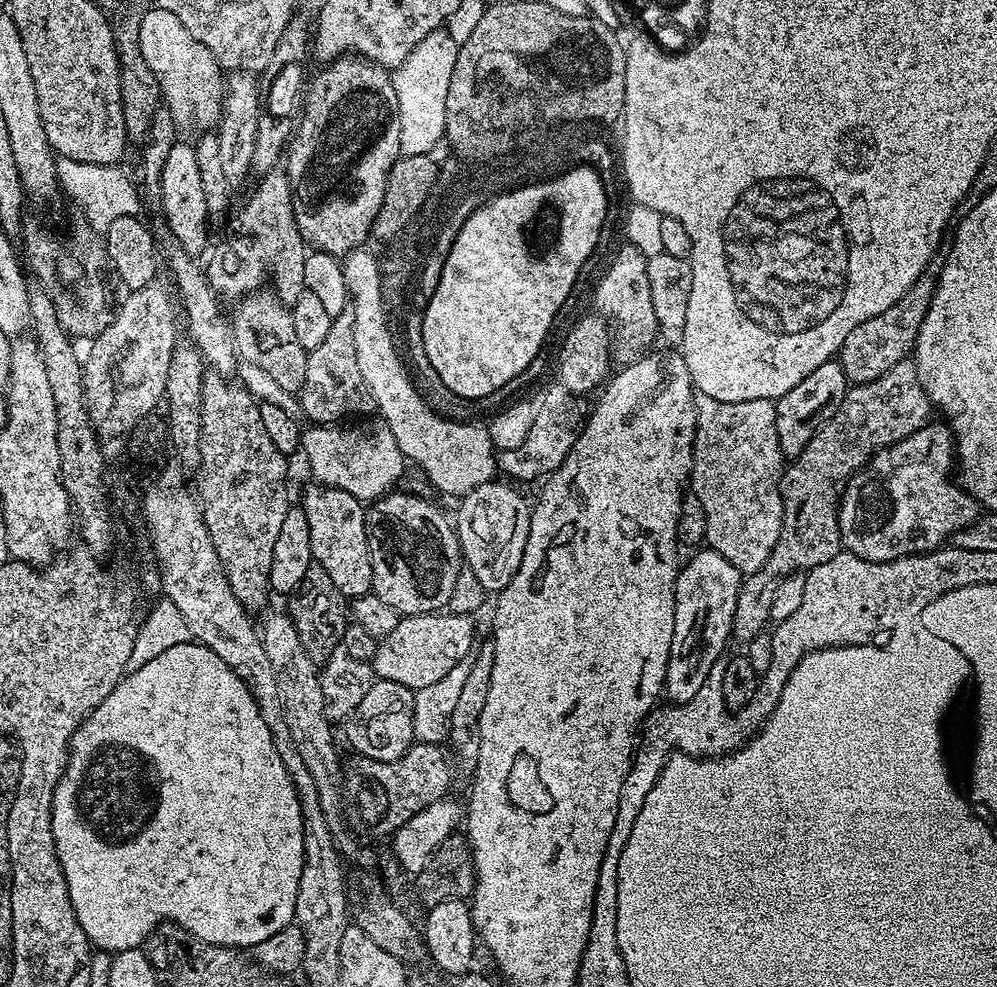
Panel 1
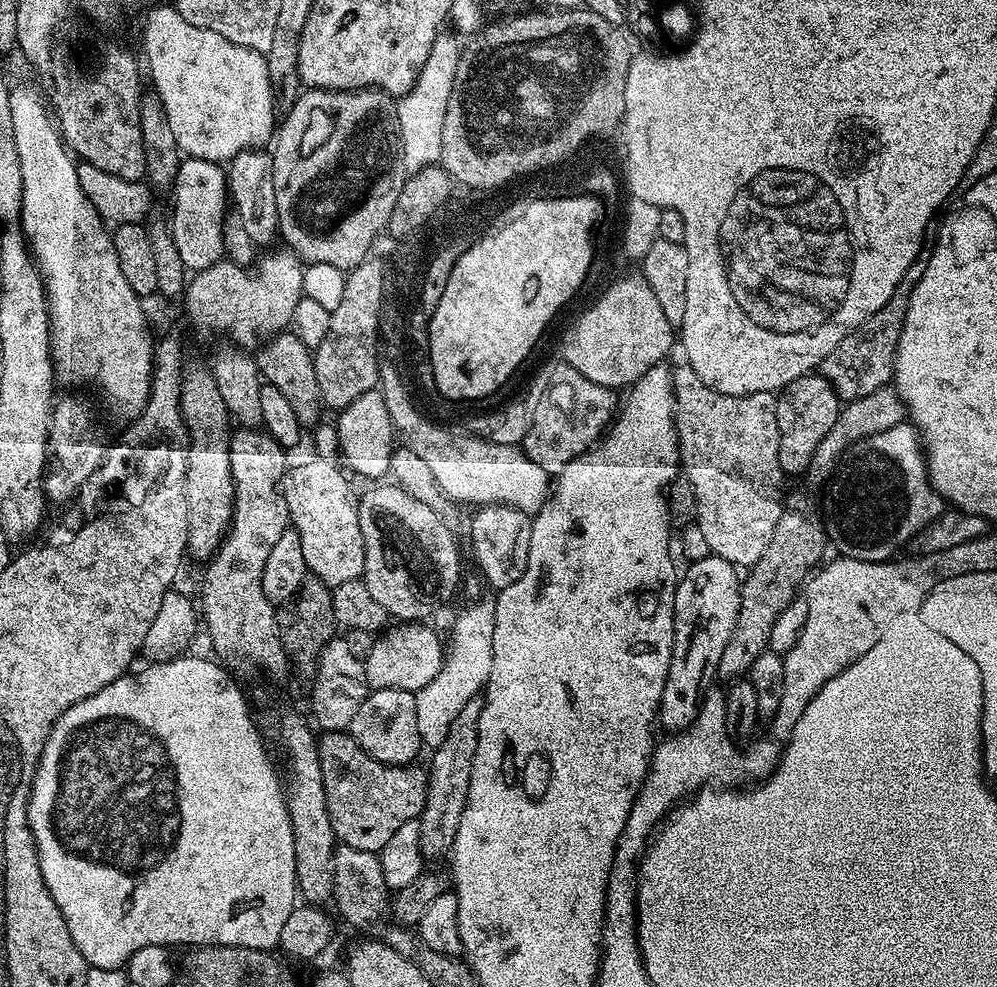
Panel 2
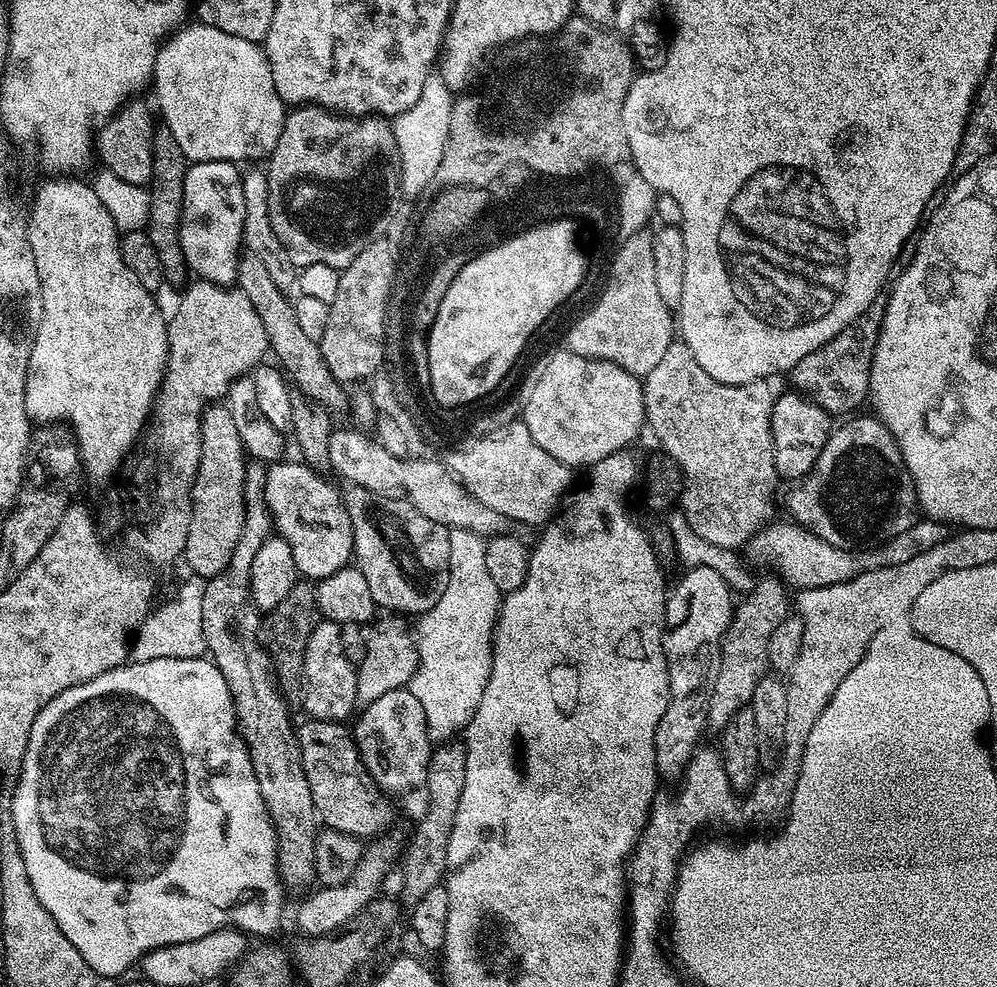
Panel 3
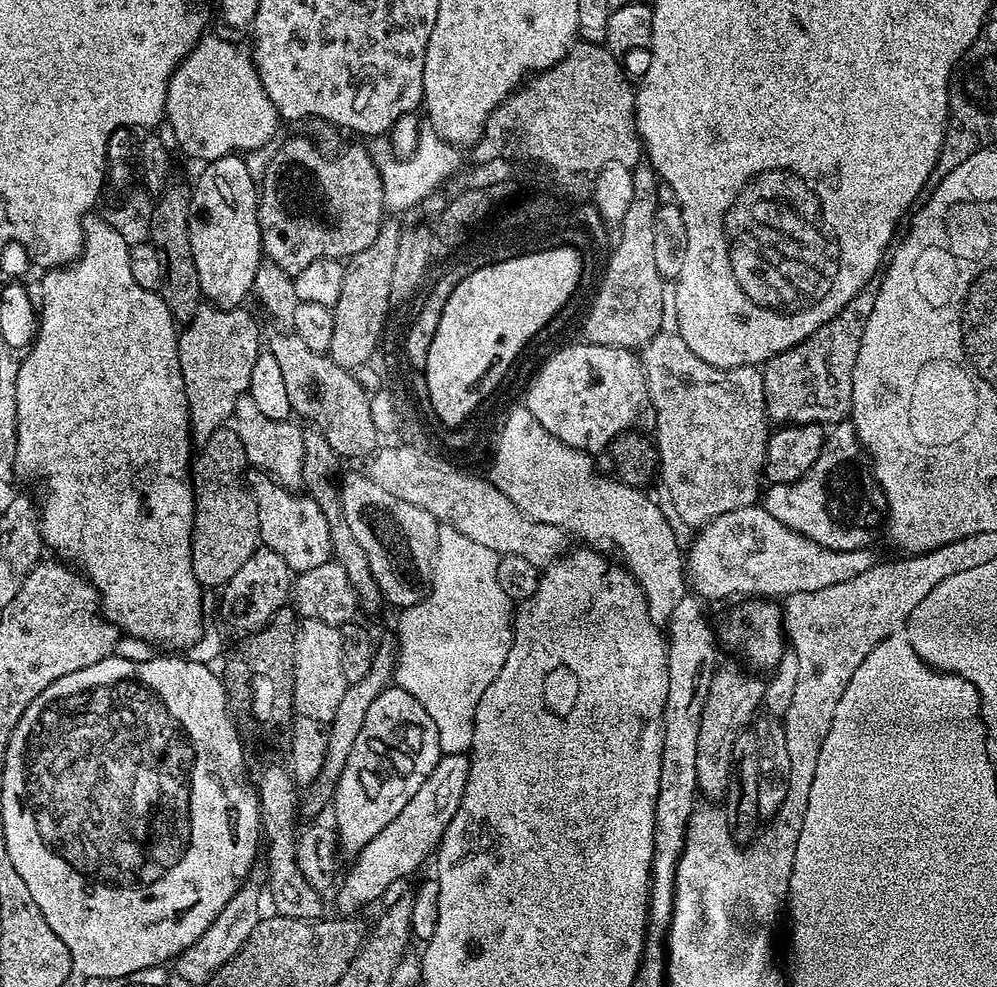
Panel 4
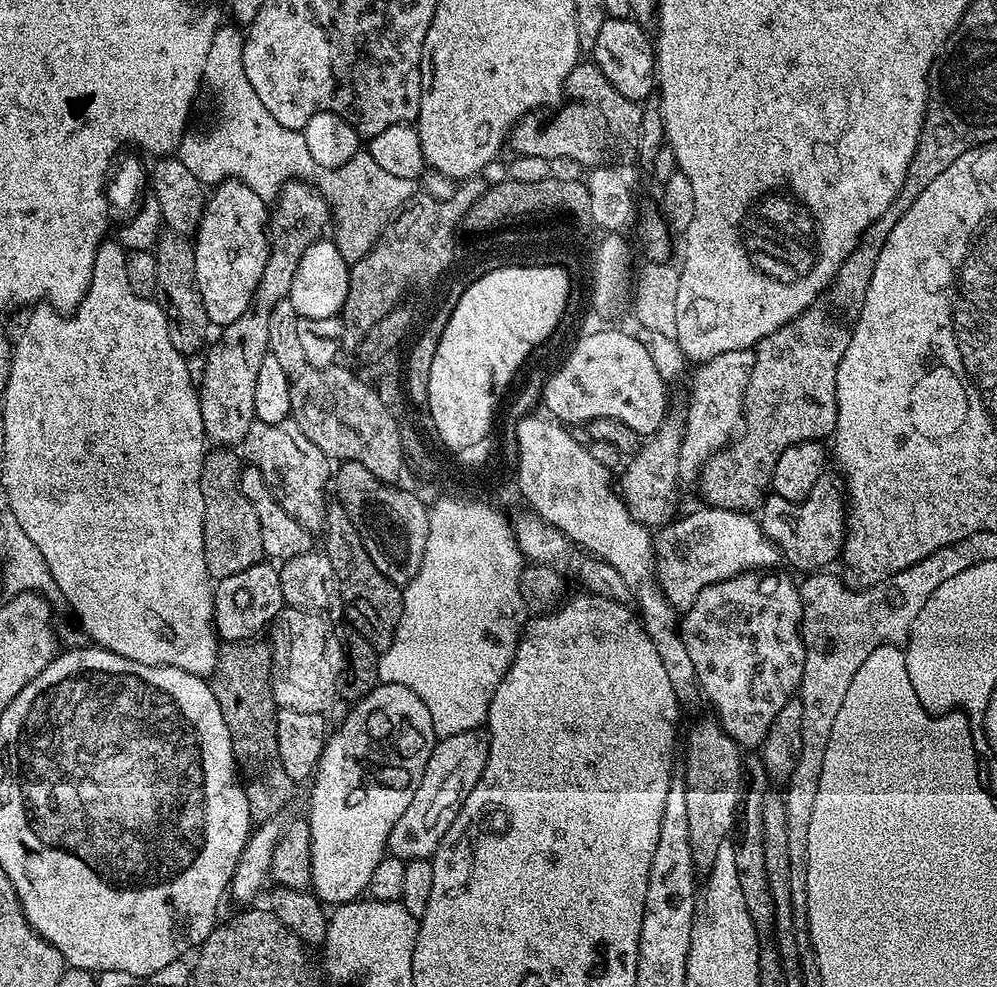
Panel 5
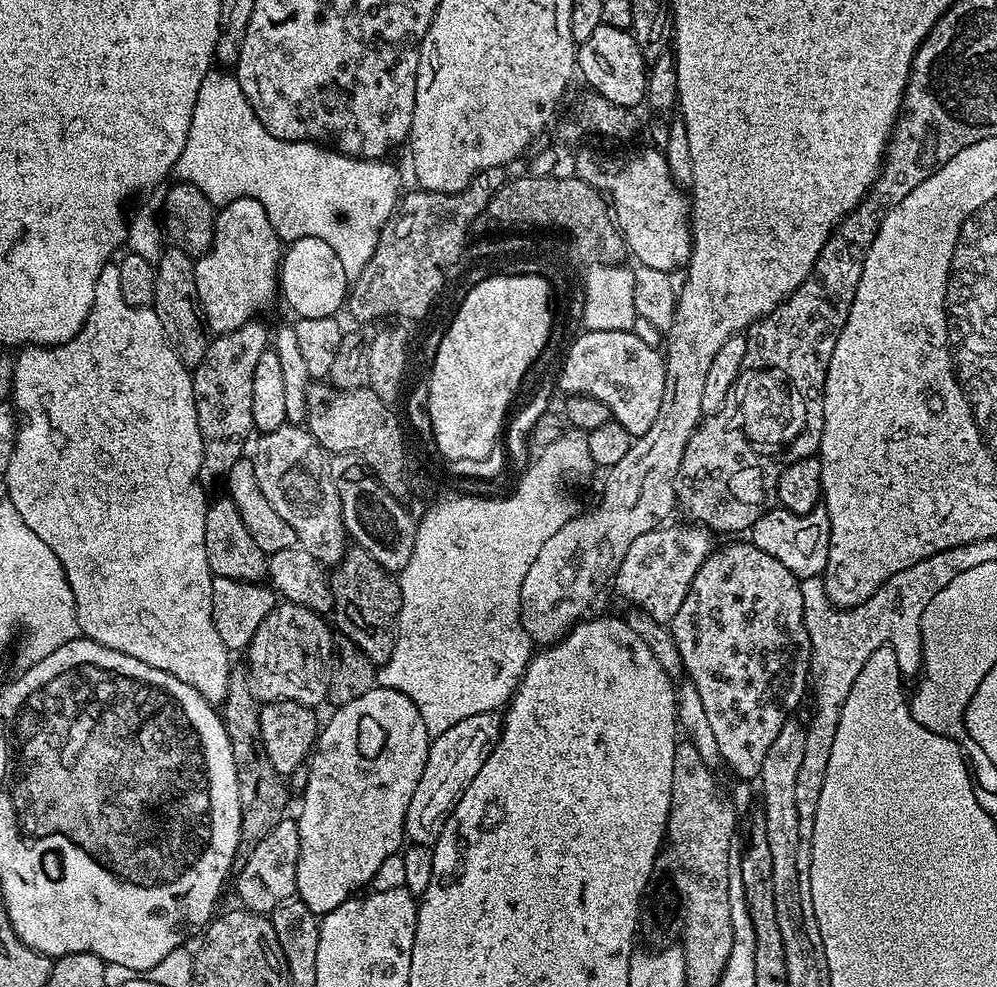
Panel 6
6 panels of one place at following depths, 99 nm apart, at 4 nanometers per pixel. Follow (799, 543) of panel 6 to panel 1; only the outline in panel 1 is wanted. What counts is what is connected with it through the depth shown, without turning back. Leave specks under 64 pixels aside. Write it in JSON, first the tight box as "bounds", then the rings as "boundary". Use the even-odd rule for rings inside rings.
{"bounds":[838,422,978,562],"boundary":[[[929,422],[905,440],[875,452],[871,460],[850,477],[840,496],[838,520],[843,551],[853,552],[870,562],[918,556],[922,552],[936,551],[958,530],[973,524],[978,515],[978,505],[972,495],[954,479],[957,460],[956,437],[947,423]]]}

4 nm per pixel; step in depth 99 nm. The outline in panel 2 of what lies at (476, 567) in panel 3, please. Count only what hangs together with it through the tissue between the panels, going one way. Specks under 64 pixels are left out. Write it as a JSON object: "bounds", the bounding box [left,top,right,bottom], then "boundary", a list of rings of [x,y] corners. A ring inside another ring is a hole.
{"bounds":[415,599,496,749],"boundary":[[[491,599],[480,600],[462,609],[452,624],[452,644],[450,640],[444,665],[430,683],[415,693],[420,743],[425,749],[437,748],[443,742],[446,730],[450,730],[450,722],[454,722],[458,710],[462,710],[466,702],[477,699],[487,685],[492,665],[495,613],[496,605]]]}

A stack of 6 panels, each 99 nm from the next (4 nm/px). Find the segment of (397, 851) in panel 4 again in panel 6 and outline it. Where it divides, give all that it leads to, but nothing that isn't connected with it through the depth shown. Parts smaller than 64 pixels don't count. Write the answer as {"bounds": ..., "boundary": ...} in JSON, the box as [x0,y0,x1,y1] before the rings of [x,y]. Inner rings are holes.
{"bounds":[404,712,501,845],"boundary":[[[483,712],[470,714],[470,718],[462,718],[462,722],[450,726],[450,730],[429,743],[426,766],[422,770],[422,778],[418,778],[414,798],[410,798],[410,806],[404,819],[404,831],[411,843],[435,845],[440,831],[446,826],[448,816],[455,811],[456,804],[464,799],[466,786],[470,786],[470,782],[474,782],[474,778],[480,775],[482,762],[486,762],[501,735],[501,713]]]}

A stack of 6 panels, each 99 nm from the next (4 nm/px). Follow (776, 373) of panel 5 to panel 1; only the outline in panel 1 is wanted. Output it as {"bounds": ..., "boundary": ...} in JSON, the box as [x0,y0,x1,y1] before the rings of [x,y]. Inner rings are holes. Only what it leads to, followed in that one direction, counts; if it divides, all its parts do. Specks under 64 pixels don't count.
{"bounds":[838,254,944,386],"boundary":[[[937,254],[926,266],[926,270],[890,306],[890,310],[882,310],[882,314],[874,314],[874,318],[866,318],[859,326],[854,326],[850,334],[846,334],[846,342],[842,342],[838,353],[838,359],[842,370],[846,374],[849,385],[855,386],[874,382],[874,378],[882,378],[898,362],[909,359],[910,353],[915,349],[918,330],[926,318],[926,310],[936,293],[936,283],[940,280],[940,271],[944,268],[944,256]]]}

